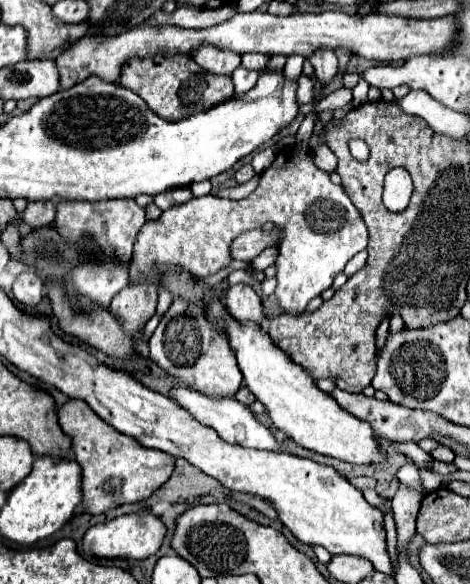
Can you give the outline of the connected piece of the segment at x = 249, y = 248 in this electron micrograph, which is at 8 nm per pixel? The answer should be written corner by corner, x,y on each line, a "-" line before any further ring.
275,227
271,231
263,231
263,229
247,231
245,235
239,235
233,241
233,257
241,261
253,261
263,249
279,247
281,239
283,239
281,227

